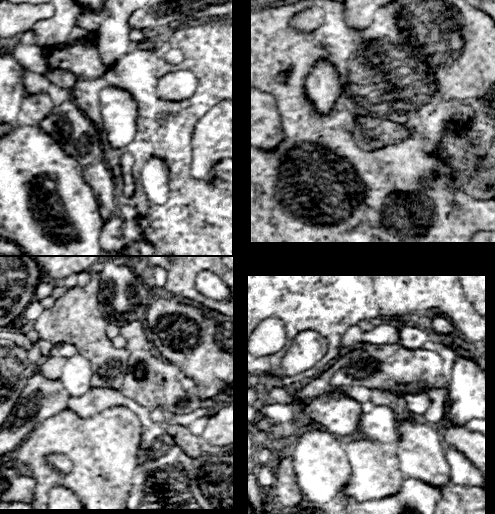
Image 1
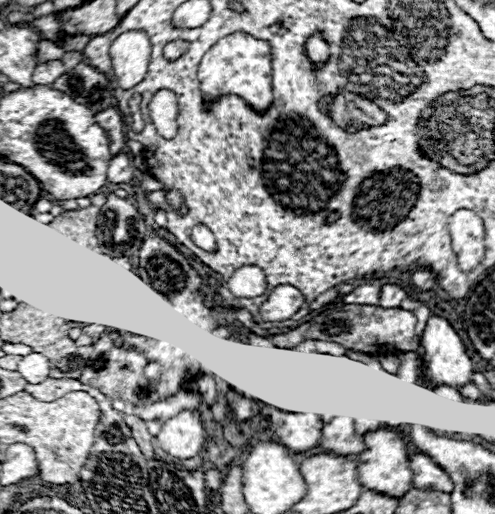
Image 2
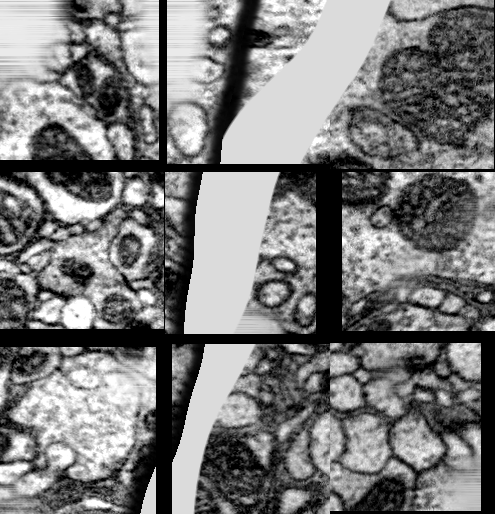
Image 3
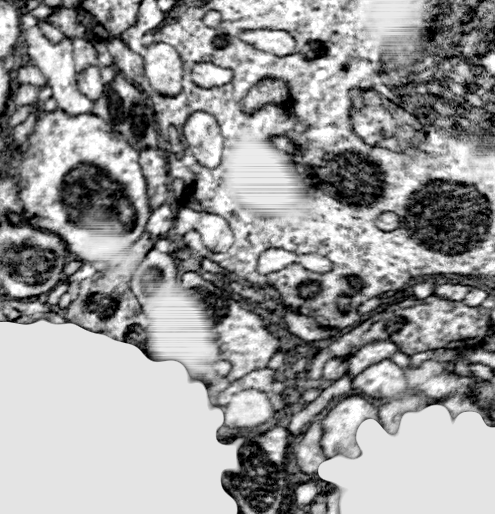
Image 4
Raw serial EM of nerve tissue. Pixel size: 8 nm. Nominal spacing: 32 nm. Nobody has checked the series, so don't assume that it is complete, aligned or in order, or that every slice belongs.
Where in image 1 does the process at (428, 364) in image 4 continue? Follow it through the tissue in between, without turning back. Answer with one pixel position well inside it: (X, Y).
(379, 424)

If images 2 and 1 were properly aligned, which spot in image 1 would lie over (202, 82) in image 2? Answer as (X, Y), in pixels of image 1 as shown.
(194, 150)

